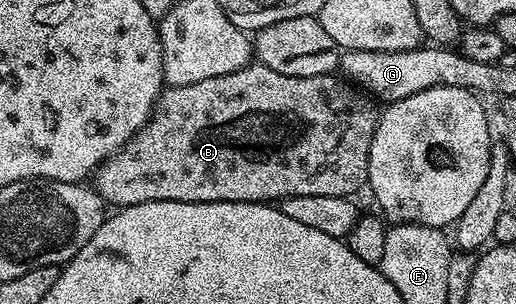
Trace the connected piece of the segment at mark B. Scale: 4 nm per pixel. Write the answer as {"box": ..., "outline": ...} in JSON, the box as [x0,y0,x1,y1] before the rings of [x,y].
{"box":[94,62,378,209],"outline":[[[249,62],[242,70],[234,70],[230,74],[218,74],[218,78],[202,78],[202,82],[190,82],[186,86],[165,87],[152,107],[152,117],[148,119],[125,142],[109,160],[104,161],[94,173],[96,193],[105,205],[117,209],[129,208],[142,202],[190,202],[191,204],[213,204],[214,202],[230,202],[231,204],[262,204],[279,202],[294,194],[334,194],[335,196],[355,197],[355,192],[368,183],[368,155],[370,142],[376,133],[378,108],[359,87],[336,74],[327,76],[291,76],[278,74],[278,70],[270,70],[270,66],[259,62]]]}

